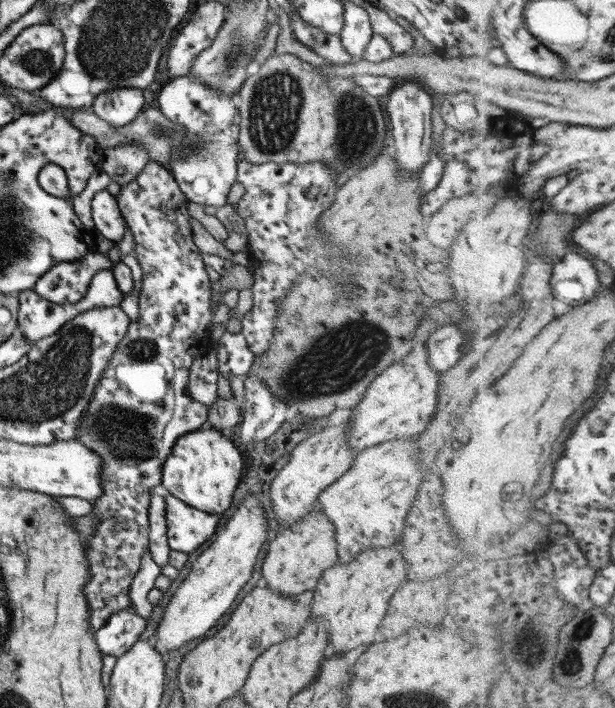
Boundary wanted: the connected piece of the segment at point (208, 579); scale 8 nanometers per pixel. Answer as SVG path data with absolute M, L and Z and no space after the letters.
M247 494L237 512L227 520L223 532L195 558L181 585L167 602L157 625L153 646L161 642L166 653L177 649L192 638L199 638L229 610L239 590L251 577L259 549L267 538L267 518L256 495Z

